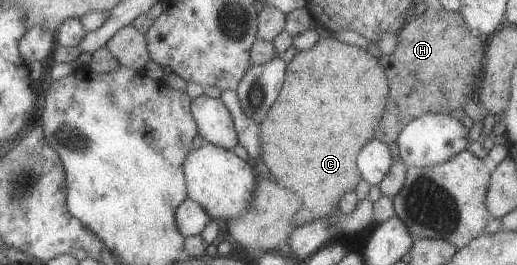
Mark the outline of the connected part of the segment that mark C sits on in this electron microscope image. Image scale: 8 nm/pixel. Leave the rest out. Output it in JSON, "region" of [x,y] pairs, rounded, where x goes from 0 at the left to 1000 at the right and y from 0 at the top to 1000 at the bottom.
{"region":[[[619,136],[602,181],[578,192],[553,242],[540,358],[501,468],[505,585],[499,619],[509,660],[513,638],[520,638],[544,706],[561,713],[584,751],[582,781],[569,811],[573,857],[613,823],[634,823],[652,796],[650,774],[660,732],[685,721],[698,672],[689,626],[689,585],[694,562],[721,525],[721,494],[743,434],[750,351],[750,306],[731,219],[702,181],[656,158],[636,136]]]}

